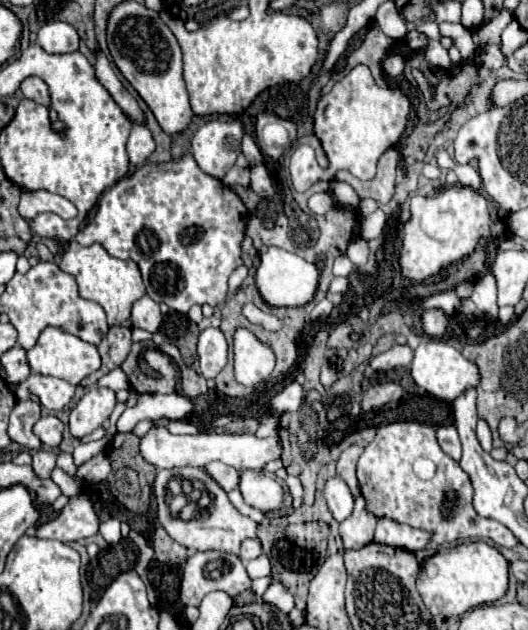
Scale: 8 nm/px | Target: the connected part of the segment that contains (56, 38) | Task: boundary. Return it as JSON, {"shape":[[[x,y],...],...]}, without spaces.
{"shape":[[[51,21],[39,29],[37,43],[47,53],[73,53],[79,49],[79,35],[69,23]]]}

